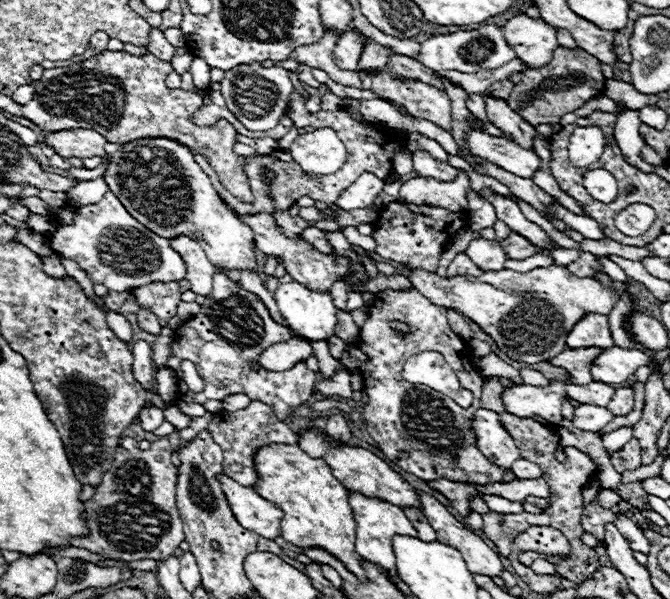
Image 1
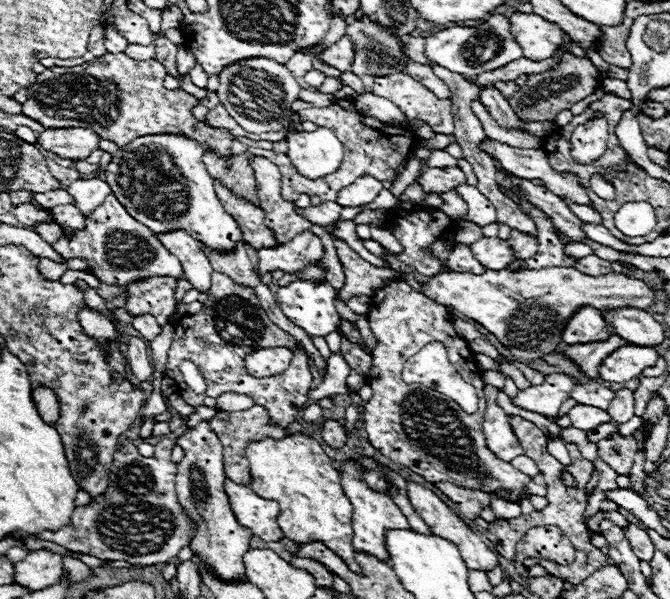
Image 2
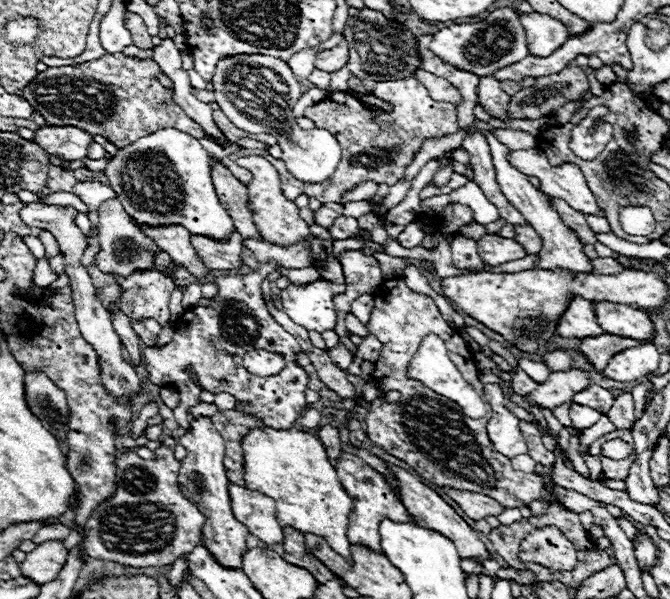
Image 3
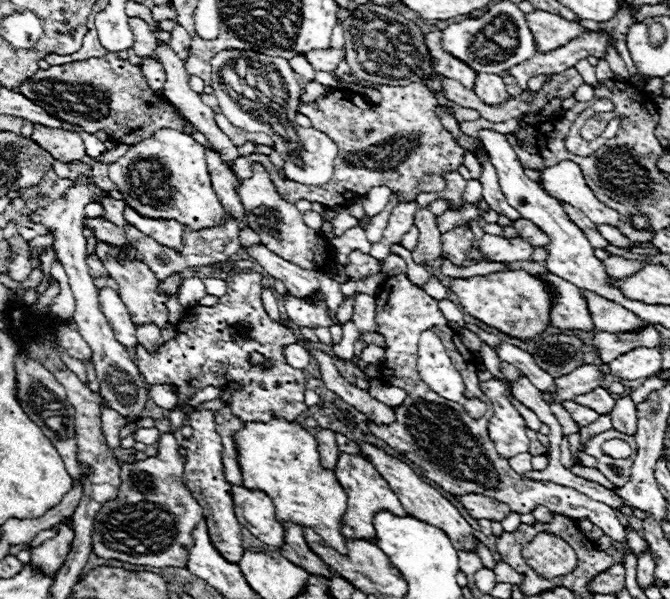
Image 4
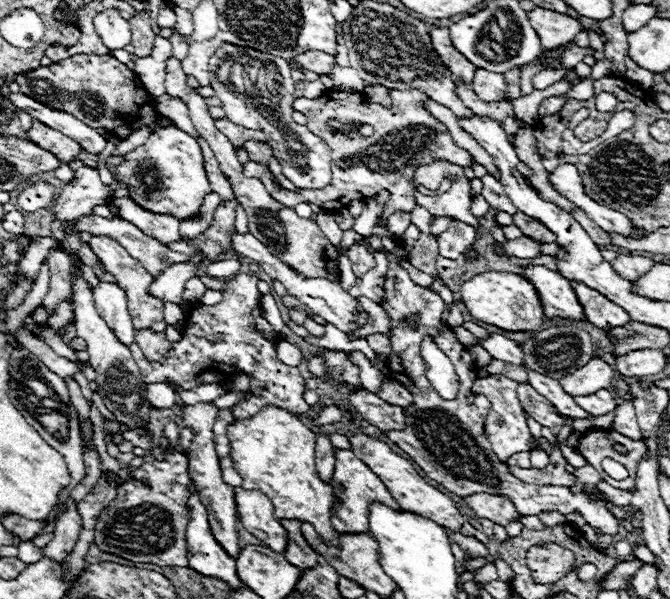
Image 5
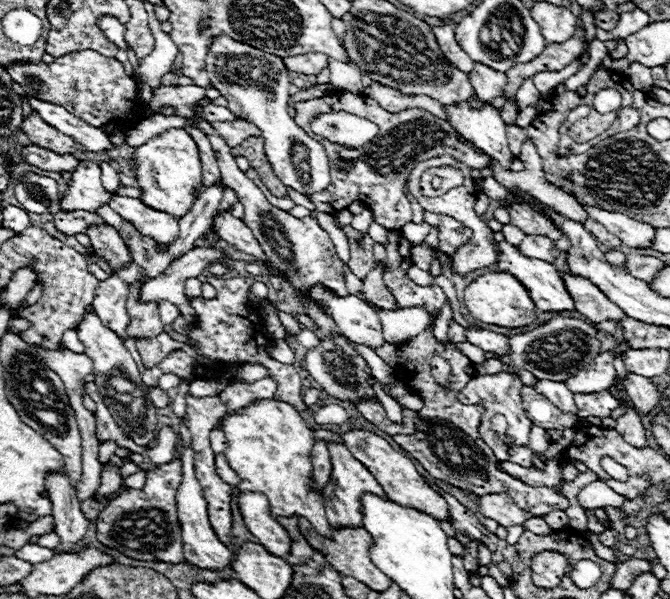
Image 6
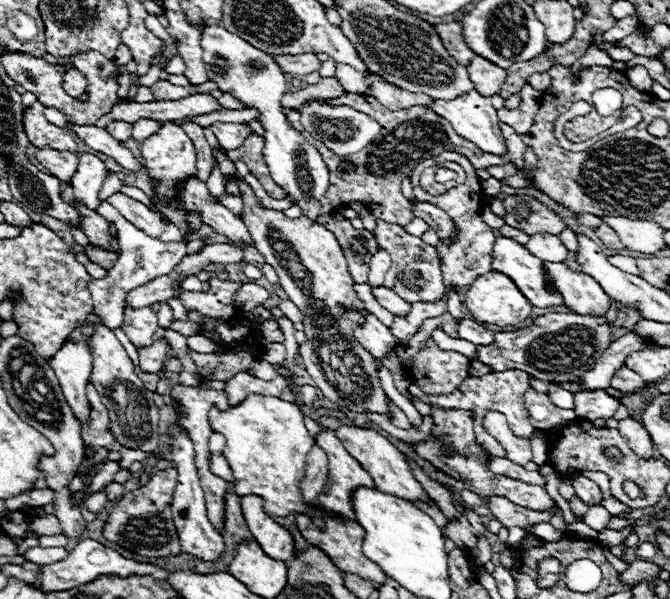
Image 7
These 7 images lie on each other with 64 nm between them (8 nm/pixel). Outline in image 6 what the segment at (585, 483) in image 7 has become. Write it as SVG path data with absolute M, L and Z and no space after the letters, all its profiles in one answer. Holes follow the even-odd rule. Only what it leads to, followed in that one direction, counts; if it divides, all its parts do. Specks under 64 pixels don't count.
M596 480L580 490L578 502L584 508L606 508L606 506L619 508L626 502L626 498L616 494L604 481Z

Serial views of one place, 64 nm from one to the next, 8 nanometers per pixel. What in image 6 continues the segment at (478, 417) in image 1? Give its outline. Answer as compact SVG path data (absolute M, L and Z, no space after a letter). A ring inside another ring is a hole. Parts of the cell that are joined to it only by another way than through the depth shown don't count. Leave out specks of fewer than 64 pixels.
M492 374L492 376L476 376L468 382L468 386L458 394L458 400L462 404L478 404L478 402L484 402L486 406L486 412L482 414L482 424L480 424L480 438L492 448L494 456L498 460L508 460L508 450L510 448L504 448L504 442L496 436L496 432L492 432L490 428L490 418L496 416L496 414L502 414L506 416L508 420L508 440L516 446L528 446L528 436L530 436L530 426L532 422L528 420L526 416L526 410L522 406L522 400L520 400L520 388L522 388L522 382L518 376L514 374Z

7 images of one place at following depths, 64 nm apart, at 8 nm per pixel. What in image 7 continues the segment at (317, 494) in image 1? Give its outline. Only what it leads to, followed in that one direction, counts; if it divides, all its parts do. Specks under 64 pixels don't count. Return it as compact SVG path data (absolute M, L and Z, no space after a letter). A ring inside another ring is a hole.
M250 394L242 404L228 408L226 412L210 410L210 424L214 432L226 436L224 458L228 460L236 482L234 492L238 496L256 494L264 498L264 512L270 516L288 516L288 514L306 514L312 522L324 530L322 508L316 504L306 504L300 492L300 480L306 472L306 454L316 444L310 432L304 426L304 416L300 408L292 402Z

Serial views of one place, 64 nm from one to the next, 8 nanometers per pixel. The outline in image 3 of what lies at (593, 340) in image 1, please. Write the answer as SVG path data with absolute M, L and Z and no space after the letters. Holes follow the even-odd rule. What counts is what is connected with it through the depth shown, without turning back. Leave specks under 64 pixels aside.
M576 296L572 300L570 308L560 318L558 334L562 338L588 338L588 336L604 334L604 330L600 328L598 320L596 320L594 304Z

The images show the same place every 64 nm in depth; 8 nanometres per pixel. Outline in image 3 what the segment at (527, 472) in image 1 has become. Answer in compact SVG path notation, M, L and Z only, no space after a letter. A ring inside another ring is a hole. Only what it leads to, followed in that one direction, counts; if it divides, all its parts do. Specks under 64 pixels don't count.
M528 454L514 456L510 462L512 462L512 468L516 468L520 472L536 472L536 462Z

